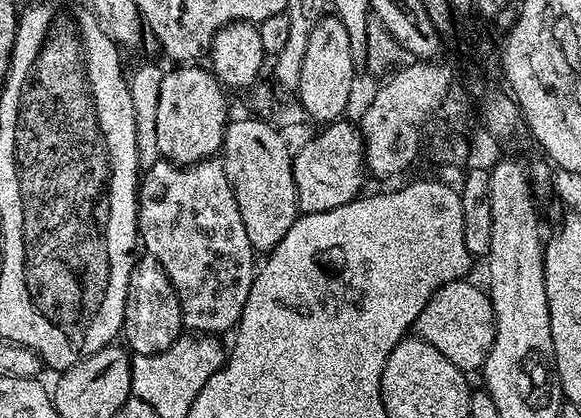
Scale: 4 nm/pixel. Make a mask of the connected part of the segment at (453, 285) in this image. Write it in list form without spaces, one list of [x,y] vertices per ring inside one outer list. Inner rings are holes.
[[[471,279],[450,281],[442,285],[425,303],[421,315],[413,326],[414,336],[423,341],[426,337],[469,337],[469,345],[455,345],[455,362],[459,370],[473,373],[482,368],[495,339],[495,312],[486,288],[478,289]]]

